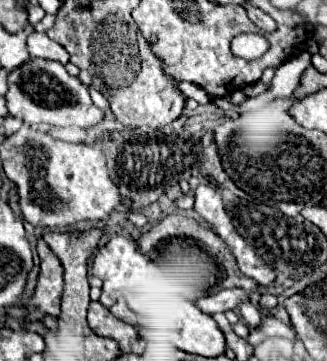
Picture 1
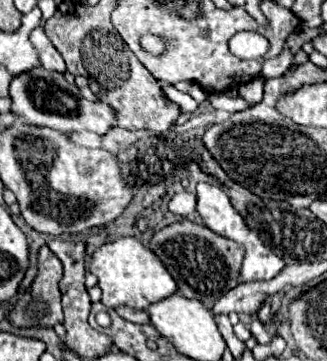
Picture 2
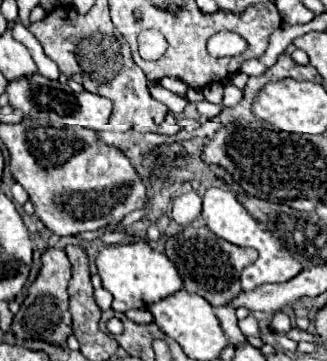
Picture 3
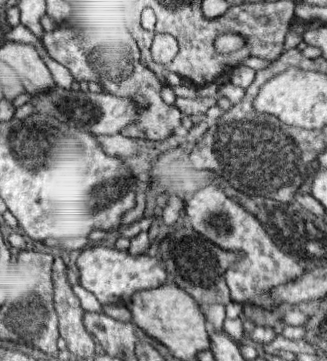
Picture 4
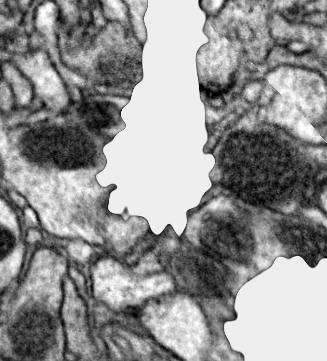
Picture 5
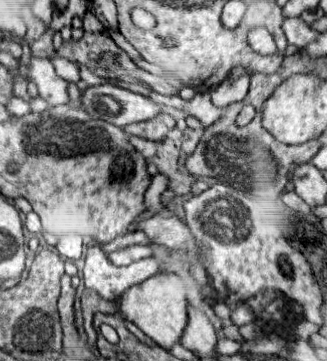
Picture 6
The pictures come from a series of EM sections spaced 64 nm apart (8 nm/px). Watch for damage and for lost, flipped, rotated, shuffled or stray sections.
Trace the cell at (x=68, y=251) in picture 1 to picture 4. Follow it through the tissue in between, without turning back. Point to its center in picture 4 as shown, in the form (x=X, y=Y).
(x=70, y=312)

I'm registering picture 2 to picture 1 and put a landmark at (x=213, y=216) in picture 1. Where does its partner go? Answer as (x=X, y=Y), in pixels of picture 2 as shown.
(x=218, y=214)

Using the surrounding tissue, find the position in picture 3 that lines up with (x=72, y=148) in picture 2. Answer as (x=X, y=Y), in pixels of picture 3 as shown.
(x=84, y=145)

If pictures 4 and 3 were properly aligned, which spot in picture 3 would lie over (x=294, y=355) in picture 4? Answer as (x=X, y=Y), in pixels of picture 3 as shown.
(x=305, y=347)

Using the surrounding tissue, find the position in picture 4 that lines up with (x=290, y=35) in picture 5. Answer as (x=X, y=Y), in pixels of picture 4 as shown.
(x=306, y=40)

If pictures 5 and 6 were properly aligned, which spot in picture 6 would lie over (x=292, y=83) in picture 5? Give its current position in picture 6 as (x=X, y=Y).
(x=302, y=94)

